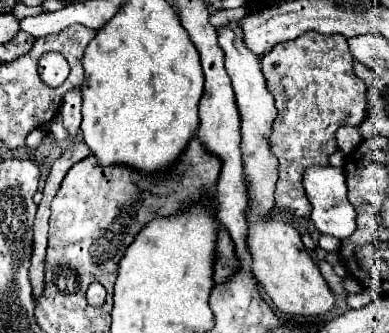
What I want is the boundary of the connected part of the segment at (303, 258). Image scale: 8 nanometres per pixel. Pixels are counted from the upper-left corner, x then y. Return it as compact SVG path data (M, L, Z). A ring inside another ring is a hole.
M229 24L225 28L219 28L219 44L225 52L225 68L227 74L233 82L233 90L235 90L235 102L237 102L237 110L241 116L241 158L243 158L243 172L245 172L245 182L247 182L247 194L249 194L249 208L247 208L247 250L251 254L251 272L253 278L265 288L265 292L269 294L269 298L273 300L273 304L289 314L289 316L319 316L329 312L335 306L333 294L327 286L327 282L323 280L317 264L311 260L311 256L301 250L303 242L301 242L301 234L287 222L279 222L275 218L269 218L269 212L273 210L273 192L275 192L275 184L277 184L277 158L273 156L273 152L269 150L269 136L271 136L271 124L277 116L277 108L275 108L275 100L269 94L267 86L265 86L265 78L261 72L261 60L253 54L249 54L249 50L245 50L245 44L241 42L241 30L237 24Z

